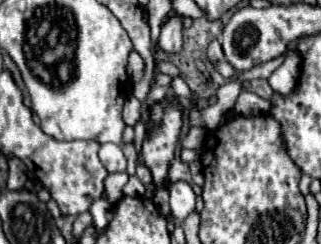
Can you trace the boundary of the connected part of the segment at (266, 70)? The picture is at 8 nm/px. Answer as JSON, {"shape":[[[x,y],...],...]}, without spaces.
{"shape":[[[277,57],[277,59],[273,59],[273,61],[267,61],[267,63],[263,63],[263,65],[253,67],[253,69],[247,71],[247,73],[243,73],[241,79],[243,79],[243,81],[251,81],[251,79],[257,79],[257,77],[269,77],[281,63],[283,63],[283,57]]]}

